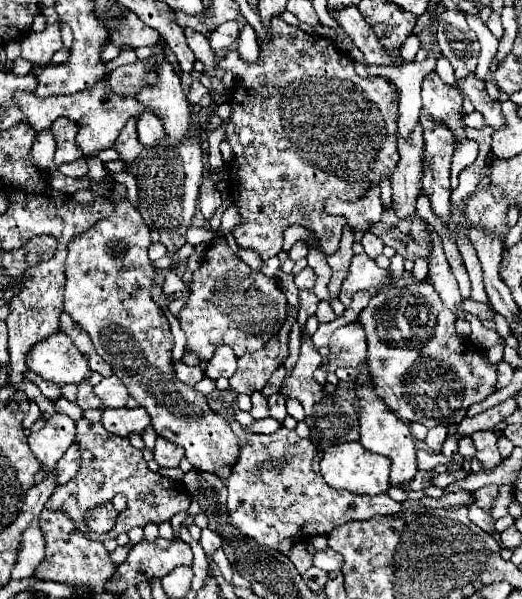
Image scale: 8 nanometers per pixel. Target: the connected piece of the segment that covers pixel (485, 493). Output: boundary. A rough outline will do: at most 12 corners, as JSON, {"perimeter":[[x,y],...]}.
{"perimeter":[[486,485],[474,493],[476,505],[490,517],[498,485]]}

